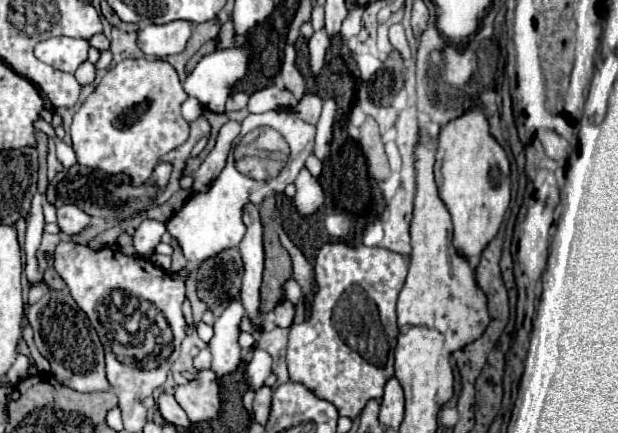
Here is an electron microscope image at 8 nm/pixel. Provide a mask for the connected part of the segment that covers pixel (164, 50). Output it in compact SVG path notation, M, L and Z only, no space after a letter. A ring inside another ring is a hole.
M170 21L166 25L148 25L138 31L138 47L144 55L166 57L176 55L186 49L186 43L192 37L192 21ZM142 33L142 35L140 35Z

